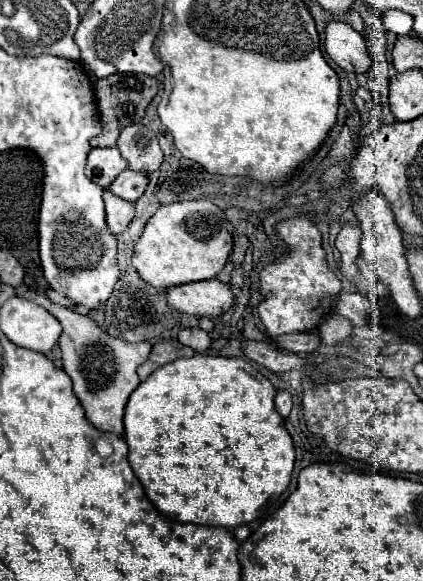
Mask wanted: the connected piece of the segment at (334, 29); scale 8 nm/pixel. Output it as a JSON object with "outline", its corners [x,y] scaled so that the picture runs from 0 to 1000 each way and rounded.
{"outline":[[[783,34],[768,48],[768,86],[778,100],[816,124],[858,127],[877,114],[863,65],[820,38]]]}

